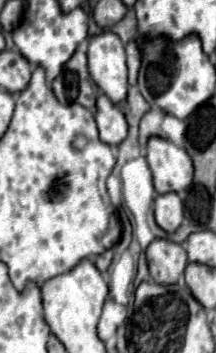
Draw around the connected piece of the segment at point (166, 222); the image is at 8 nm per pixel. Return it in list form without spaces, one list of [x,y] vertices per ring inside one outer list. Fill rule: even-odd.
[[[164,193],[156,197],[156,205],[154,205],[154,213],[156,213],[156,223],[166,231],[166,233],[174,233],[182,219],[184,219],[184,205],[182,199],[178,197],[178,193]]]

